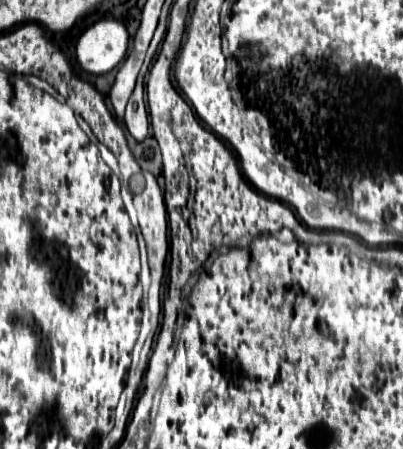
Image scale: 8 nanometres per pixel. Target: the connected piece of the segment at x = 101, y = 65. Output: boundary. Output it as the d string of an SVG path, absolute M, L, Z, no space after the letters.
M102 19L80 35L76 43L76 59L84 71L104 75L124 59L128 41L130 35L120 21Z

